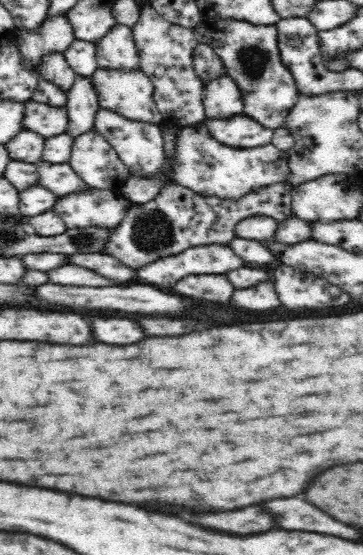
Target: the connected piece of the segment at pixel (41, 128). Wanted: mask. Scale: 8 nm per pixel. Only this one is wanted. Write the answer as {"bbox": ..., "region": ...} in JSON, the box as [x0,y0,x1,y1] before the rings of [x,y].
{"bbox":[24,100,68,139],"region":[[[34,100],[24,102],[24,129],[40,134],[45,139],[66,133],[68,113],[66,106],[54,107]]]}

